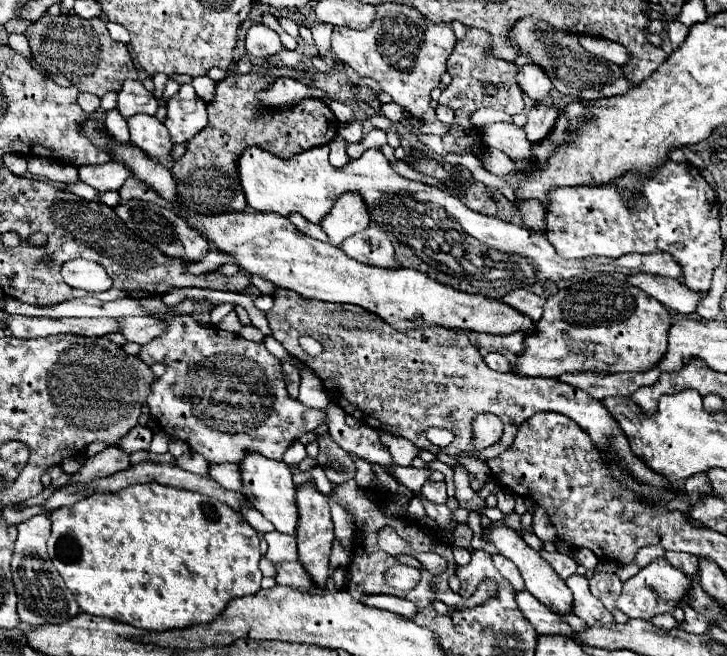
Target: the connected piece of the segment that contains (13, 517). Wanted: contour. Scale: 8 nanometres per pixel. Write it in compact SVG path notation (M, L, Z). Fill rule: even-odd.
M5 506L1 511L3 519L7 524L11 525L17 525L35 515L43 513L45 513L45 510L41 506L31 506L23 510L16 510L13 506Z

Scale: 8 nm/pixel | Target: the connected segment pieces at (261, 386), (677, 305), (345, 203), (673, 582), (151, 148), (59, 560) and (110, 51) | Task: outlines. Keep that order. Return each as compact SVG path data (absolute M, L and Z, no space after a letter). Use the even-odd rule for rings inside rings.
M159 296L141 298L141 306L153 310L157 318L163 318L167 324L167 332L161 338L145 344L139 352L139 358L145 364L165 362L167 370L158 377L151 394L147 398L147 406L151 416L157 418L157 424L171 434L171 438L179 438L189 444L193 452L199 452L207 462L221 464L221 462L241 462L245 452L259 452L271 460L281 460L285 450L299 440L299 436L315 430L319 424L325 422L325 410L313 410L303 406L299 400L289 398L281 362L267 352L263 344L249 342L239 334L221 332L221 330L207 330L199 326L191 316L167 316L167 306Z
M635 274L627 278L633 286L645 290L649 296L657 298L663 306L677 314L693 314L697 310L697 302L705 298L707 292L693 292L685 284L677 282L675 278L665 276L649 276L649 274Z
M343 194L337 198L333 210L321 222L321 228L333 246L339 246L345 238L365 230L365 226L369 226L369 212L365 210L365 202L361 202L361 194Z
M659 558L653 560L649 566L641 568L639 574L635 574L633 578L629 578L627 582L623 582L623 592L619 596L619 600L615 602L615 608L625 612L629 618L643 618L643 620L651 620L657 614L663 612L673 612L673 608L689 598L689 586L691 586L691 576L685 576L681 570L673 568L667 560Z
M135 114L127 120L127 124L133 146L141 148L151 158L167 158L171 154L173 142L169 140L169 132L155 116Z
M133 484L111 496L91 494L73 506L53 510L49 518L53 522L47 540L49 558L87 614L163 632L209 624L225 610L229 600L261 590L257 532L239 512L203 494L161 484Z
M41 16L37 22L27 26L25 32L27 40L29 40L29 48L31 48L31 56L33 60L49 74L63 74L67 80L71 80L73 86L77 86L79 92L89 92L95 96L103 96L107 92L119 92L123 78L137 78L137 68L131 60L131 54L127 50L125 44L111 40L107 28L103 22L91 22L87 28L87 20L79 18L79 16Z

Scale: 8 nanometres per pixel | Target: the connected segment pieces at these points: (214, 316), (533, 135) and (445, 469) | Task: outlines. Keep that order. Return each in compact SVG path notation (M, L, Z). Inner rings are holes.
M230 303L215 307L210 313L211 324L216 326L232 310L234 310L234 305Z
M535 104L529 112L527 112L527 124L523 126L527 140L531 144L541 142L541 138L545 138L545 134L549 134L549 130L553 130L553 122L557 120L557 110L553 106L545 106L545 104Z
M436 460L435 462L430 463L430 468L436 469L437 471L440 471L445 476L445 483L446 483L446 489L448 496L455 496L455 487L454 487L454 480L453 480L453 470L450 466L440 462L439 460Z

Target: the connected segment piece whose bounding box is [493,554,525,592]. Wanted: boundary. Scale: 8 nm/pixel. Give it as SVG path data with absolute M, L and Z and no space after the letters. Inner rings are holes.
M495 554L495 556L493 556L493 562L495 562L497 570L501 572L501 576L503 576L503 578L507 578L507 580L511 582L511 586L513 586L517 592L523 592L523 590L525 590L523 578L521 578L521 574L519 574L517 566L515 566L511 560L503 558L501 554Z

